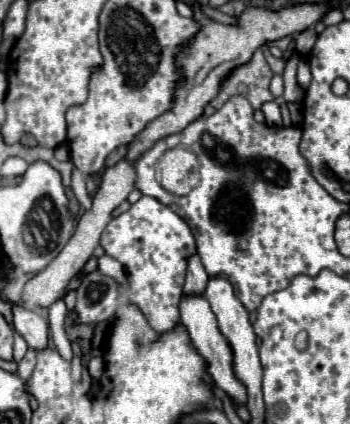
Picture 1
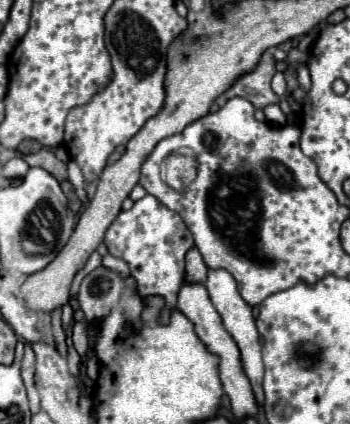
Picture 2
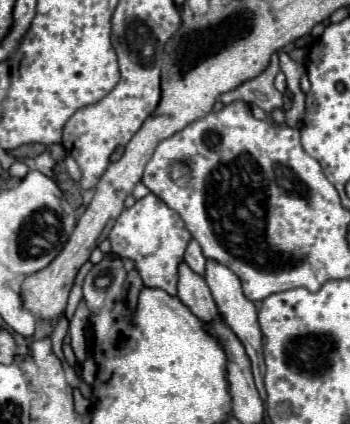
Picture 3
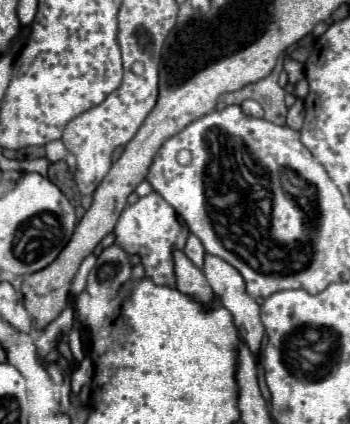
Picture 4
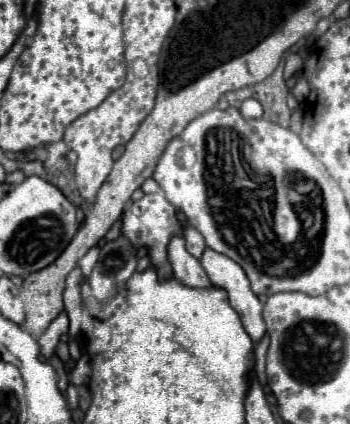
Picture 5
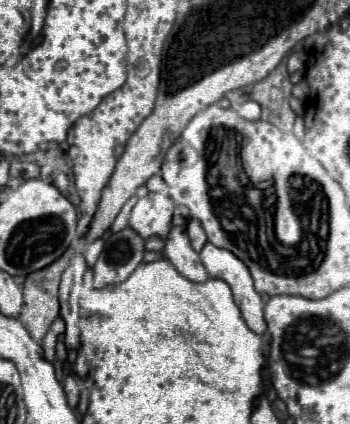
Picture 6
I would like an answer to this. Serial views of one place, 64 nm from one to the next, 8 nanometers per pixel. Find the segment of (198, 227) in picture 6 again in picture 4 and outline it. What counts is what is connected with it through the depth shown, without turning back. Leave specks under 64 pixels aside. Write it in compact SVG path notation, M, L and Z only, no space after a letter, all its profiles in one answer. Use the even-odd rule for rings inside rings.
M194 234L188 236L188 242L186 242L186 246L184 246L184 254L186 254L198 268L202 268L202 264L204 264L204 246L202 246L202 242L198 240L198 236L194 236Z

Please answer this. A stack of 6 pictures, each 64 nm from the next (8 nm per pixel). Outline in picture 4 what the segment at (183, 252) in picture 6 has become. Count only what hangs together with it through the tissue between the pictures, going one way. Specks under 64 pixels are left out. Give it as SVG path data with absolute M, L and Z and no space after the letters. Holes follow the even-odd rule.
M174 250L174 272L176 272L176 286L184 294L192 294L200 302L212 302L214 292L204 278L204 272L184 256L182 250Z

